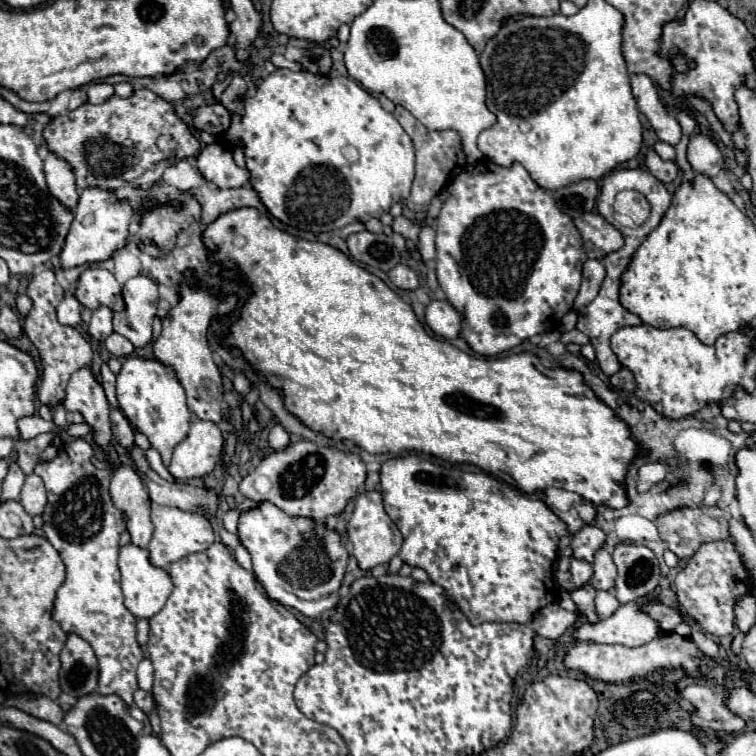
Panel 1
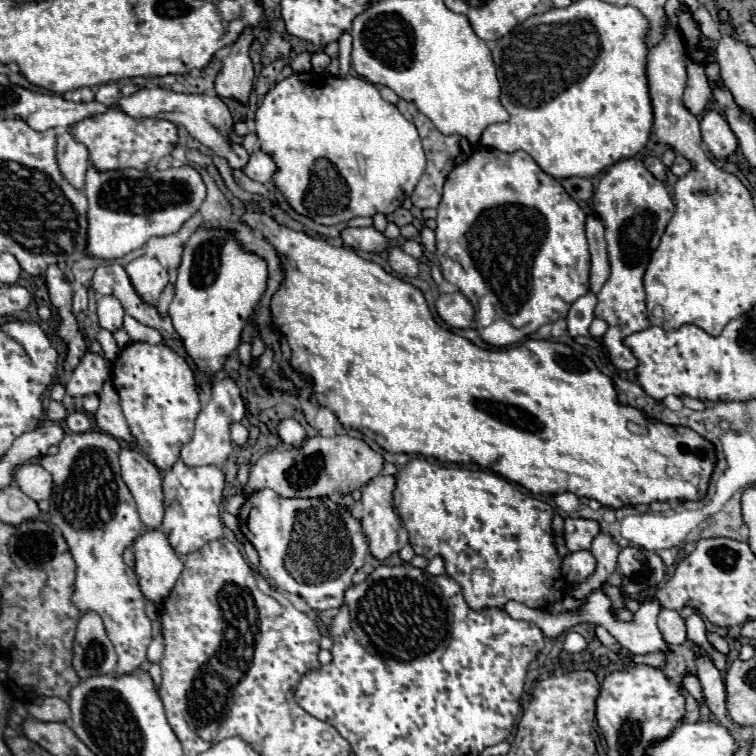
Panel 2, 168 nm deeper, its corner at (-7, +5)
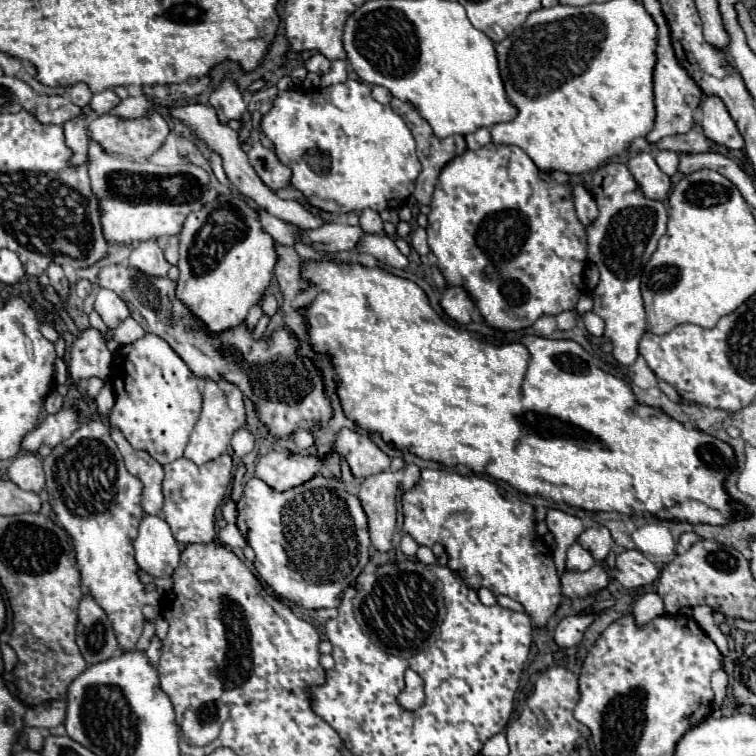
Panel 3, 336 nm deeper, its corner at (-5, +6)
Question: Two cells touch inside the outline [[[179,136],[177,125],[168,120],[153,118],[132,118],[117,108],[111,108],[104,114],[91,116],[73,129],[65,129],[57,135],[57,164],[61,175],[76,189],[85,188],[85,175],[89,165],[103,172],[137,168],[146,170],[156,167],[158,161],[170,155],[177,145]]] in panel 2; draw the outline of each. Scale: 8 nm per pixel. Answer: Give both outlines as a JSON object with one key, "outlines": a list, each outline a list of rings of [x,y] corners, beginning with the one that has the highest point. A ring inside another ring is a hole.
{"outlines":[[[[117,108],[78,122],[71,132],[77,142],[88,148],[91,165],[103,172],[126,168],[146,170],[148,167],[156,167],[160,159],[170,155],[179,141],[177,125],[173,122],[153,118],[136,119]]],[[[65,129],[58,132],[56,150],[61,175],[76,189],[83,190],[87,168],[91,165],[88,148],[77,142],[71,129]]]]}

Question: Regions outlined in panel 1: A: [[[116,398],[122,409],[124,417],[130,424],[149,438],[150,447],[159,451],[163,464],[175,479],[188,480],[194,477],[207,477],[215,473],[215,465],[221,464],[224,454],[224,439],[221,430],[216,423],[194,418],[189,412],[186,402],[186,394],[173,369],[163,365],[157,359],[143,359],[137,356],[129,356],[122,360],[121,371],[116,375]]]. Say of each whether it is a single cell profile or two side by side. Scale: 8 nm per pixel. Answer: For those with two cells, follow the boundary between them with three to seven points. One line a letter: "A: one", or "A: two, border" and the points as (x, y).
A: two, border (194, 418), (189, 424), (188, 433), (172, 450), (167, 466)

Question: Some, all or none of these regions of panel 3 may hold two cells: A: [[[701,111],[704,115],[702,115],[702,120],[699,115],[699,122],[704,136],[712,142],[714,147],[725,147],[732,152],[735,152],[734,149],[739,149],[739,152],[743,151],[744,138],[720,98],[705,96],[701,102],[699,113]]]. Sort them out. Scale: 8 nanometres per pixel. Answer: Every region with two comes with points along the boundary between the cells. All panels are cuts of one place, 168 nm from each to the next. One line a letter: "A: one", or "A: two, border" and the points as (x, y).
A: one

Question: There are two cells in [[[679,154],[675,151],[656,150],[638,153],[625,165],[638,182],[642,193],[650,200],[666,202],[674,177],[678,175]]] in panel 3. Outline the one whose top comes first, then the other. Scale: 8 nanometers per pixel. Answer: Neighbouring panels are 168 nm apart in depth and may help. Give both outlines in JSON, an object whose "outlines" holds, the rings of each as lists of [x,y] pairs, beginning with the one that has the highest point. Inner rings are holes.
{"outlines":[[[[656,150],[655,160],[662,172],[666,173],[671,179],[678,175],[677,167],[679,162],[679,154],[675,151]]],[[[654,151],[638,153],[630,161],[626,159],[625,165],[648,199],[666,202],[673,179],[660,170],[656,164]]]]}

